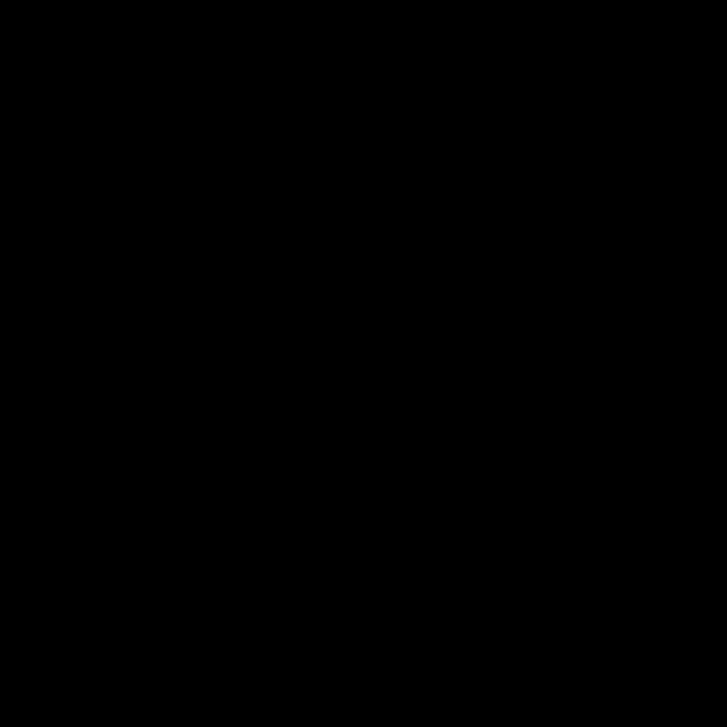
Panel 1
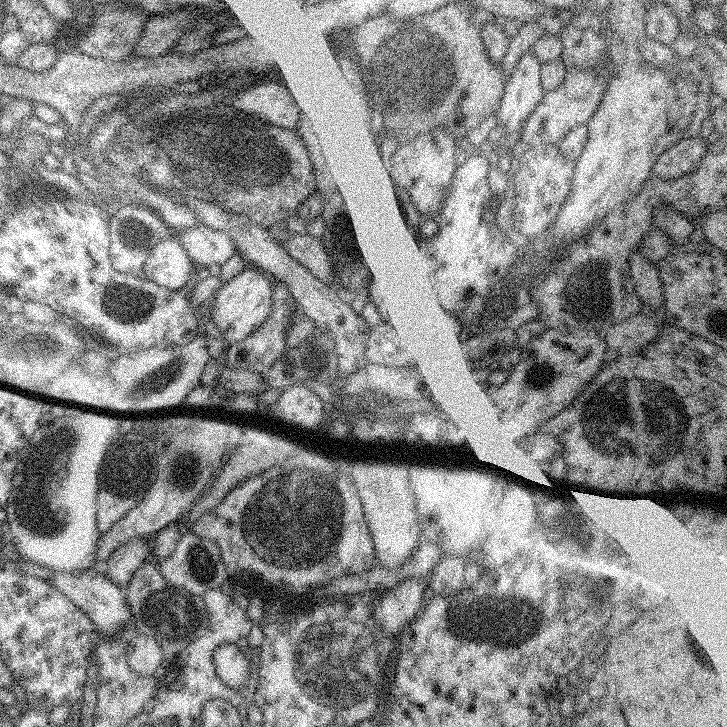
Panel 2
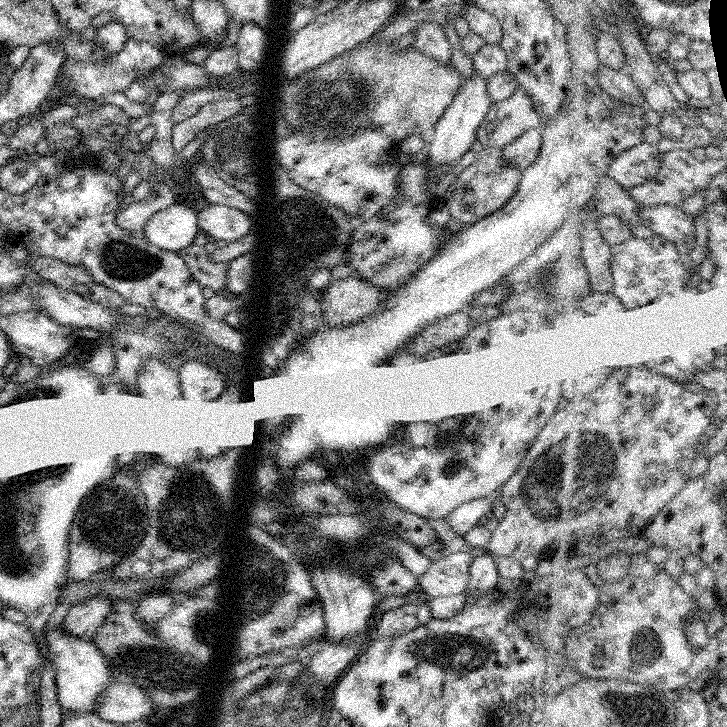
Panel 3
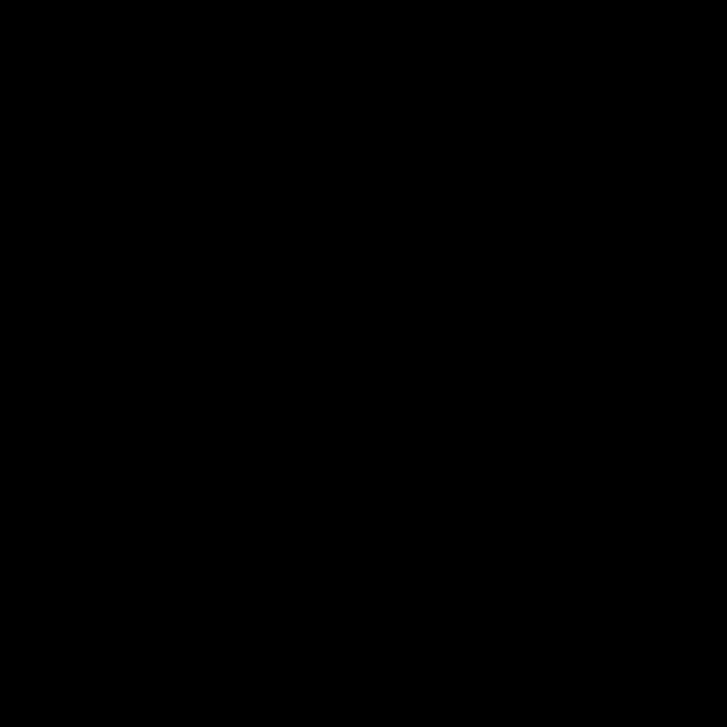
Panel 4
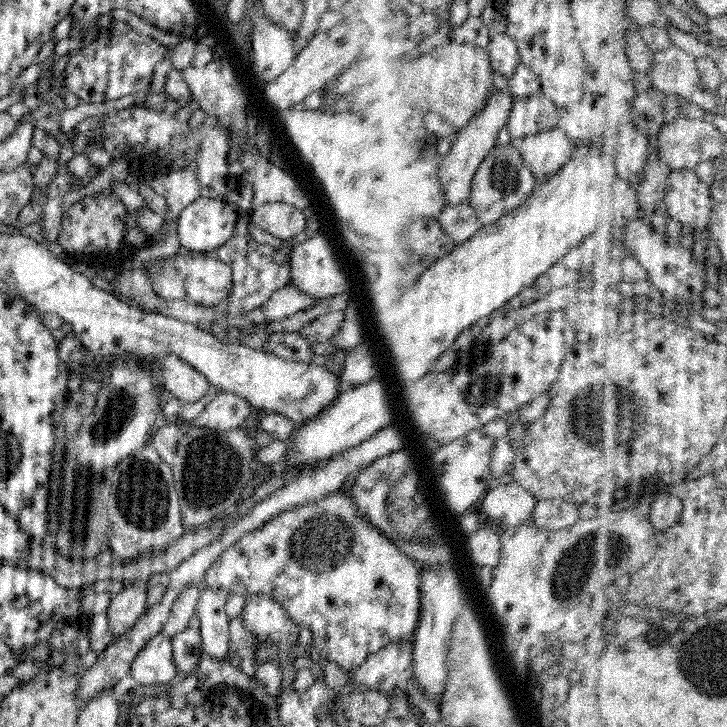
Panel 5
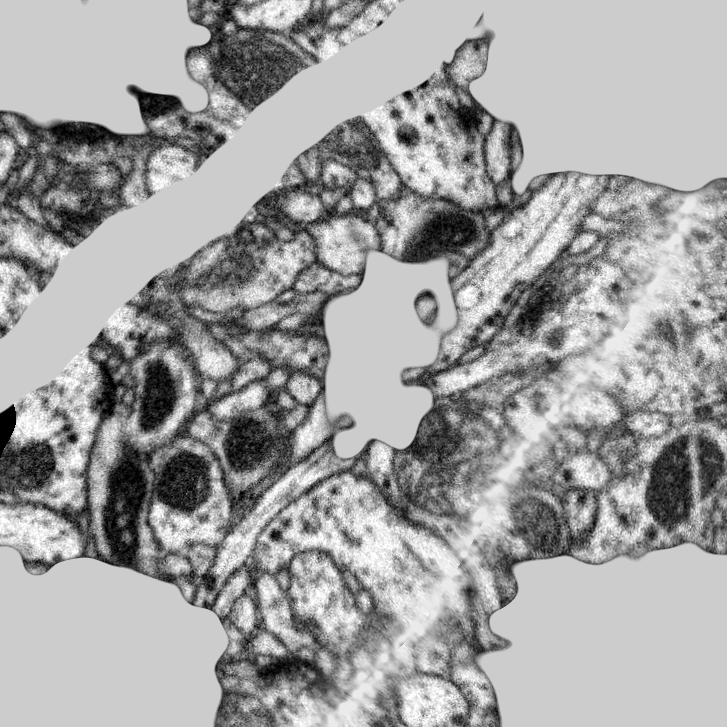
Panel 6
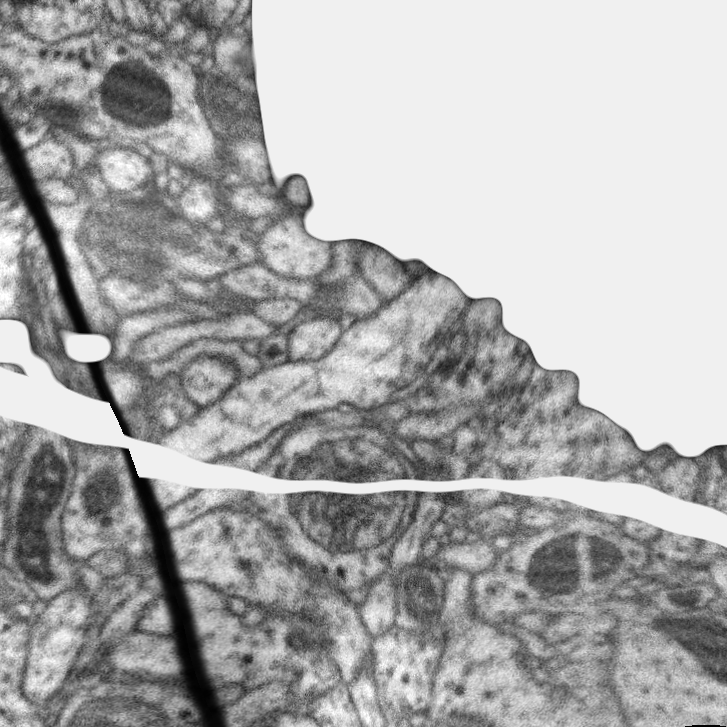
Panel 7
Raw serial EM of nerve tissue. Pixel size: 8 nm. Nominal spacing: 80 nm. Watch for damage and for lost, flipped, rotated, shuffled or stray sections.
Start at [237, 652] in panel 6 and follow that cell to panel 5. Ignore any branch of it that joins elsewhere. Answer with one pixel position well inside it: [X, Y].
[152, 664]

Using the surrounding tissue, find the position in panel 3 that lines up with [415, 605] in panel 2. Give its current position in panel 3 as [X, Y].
[362, 644]

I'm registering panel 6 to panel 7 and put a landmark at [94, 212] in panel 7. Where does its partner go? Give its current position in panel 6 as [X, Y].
[196, 269]

